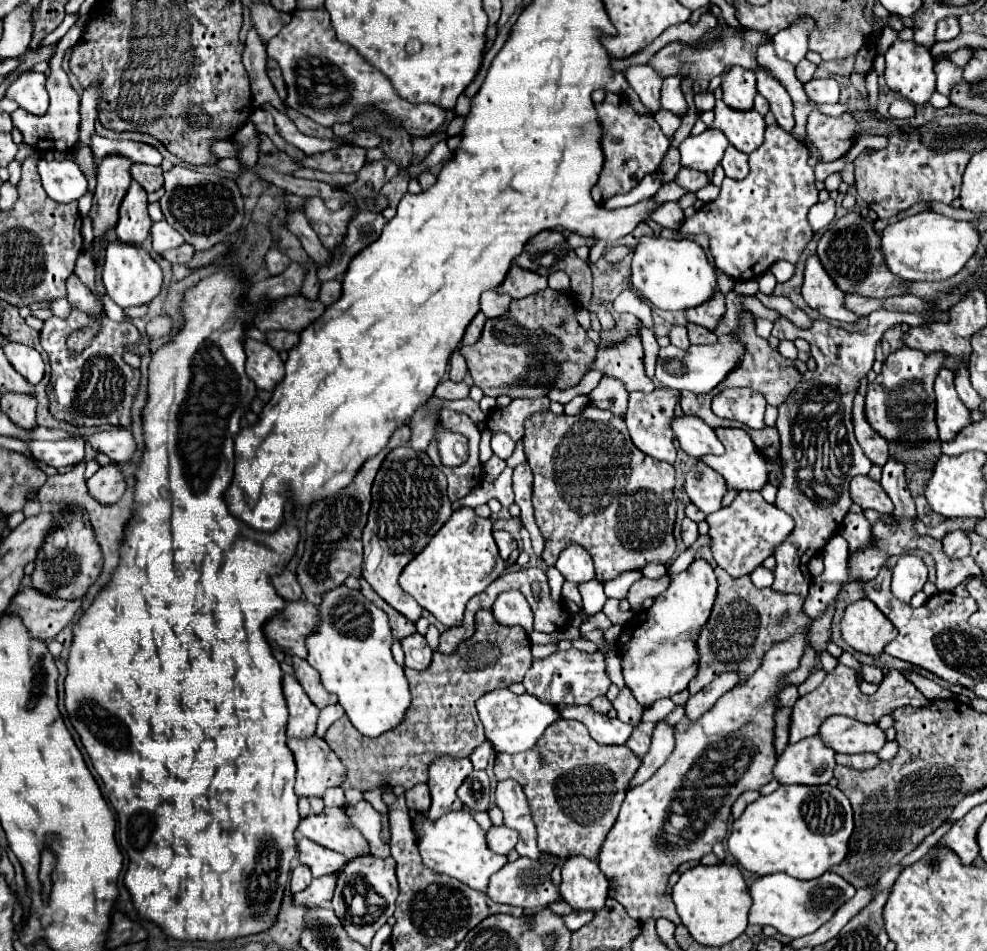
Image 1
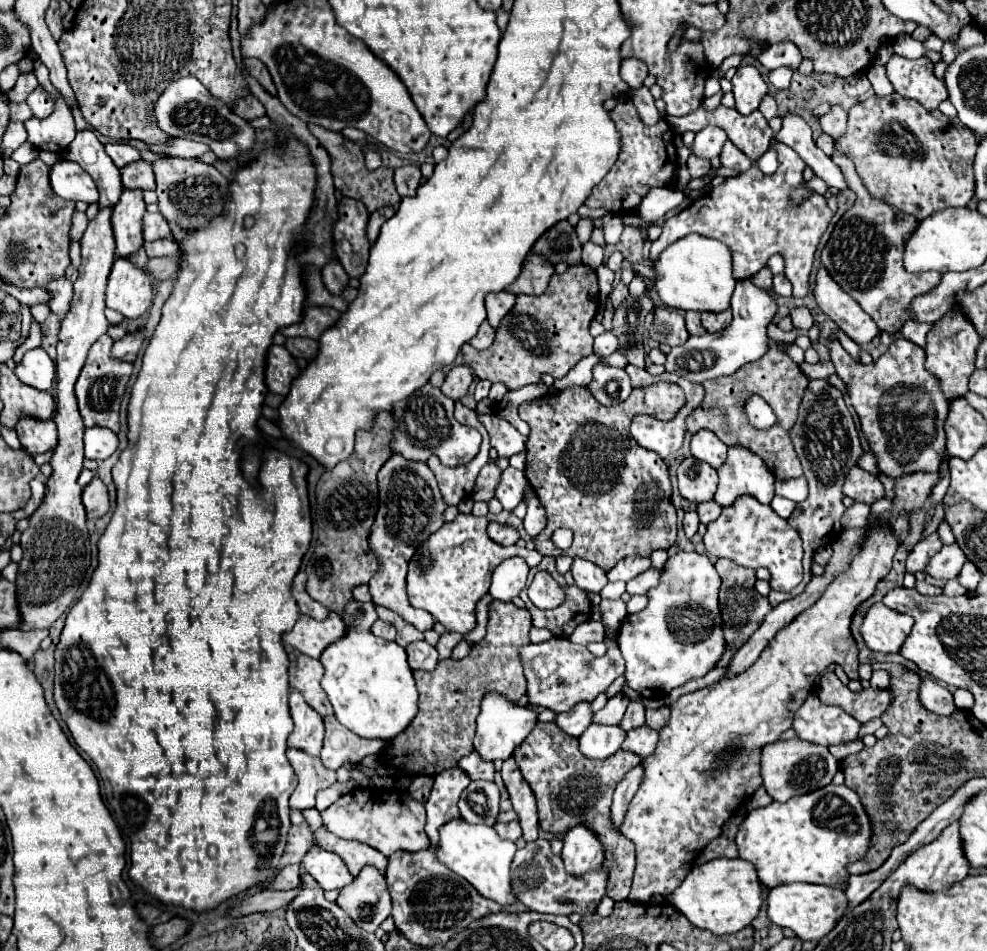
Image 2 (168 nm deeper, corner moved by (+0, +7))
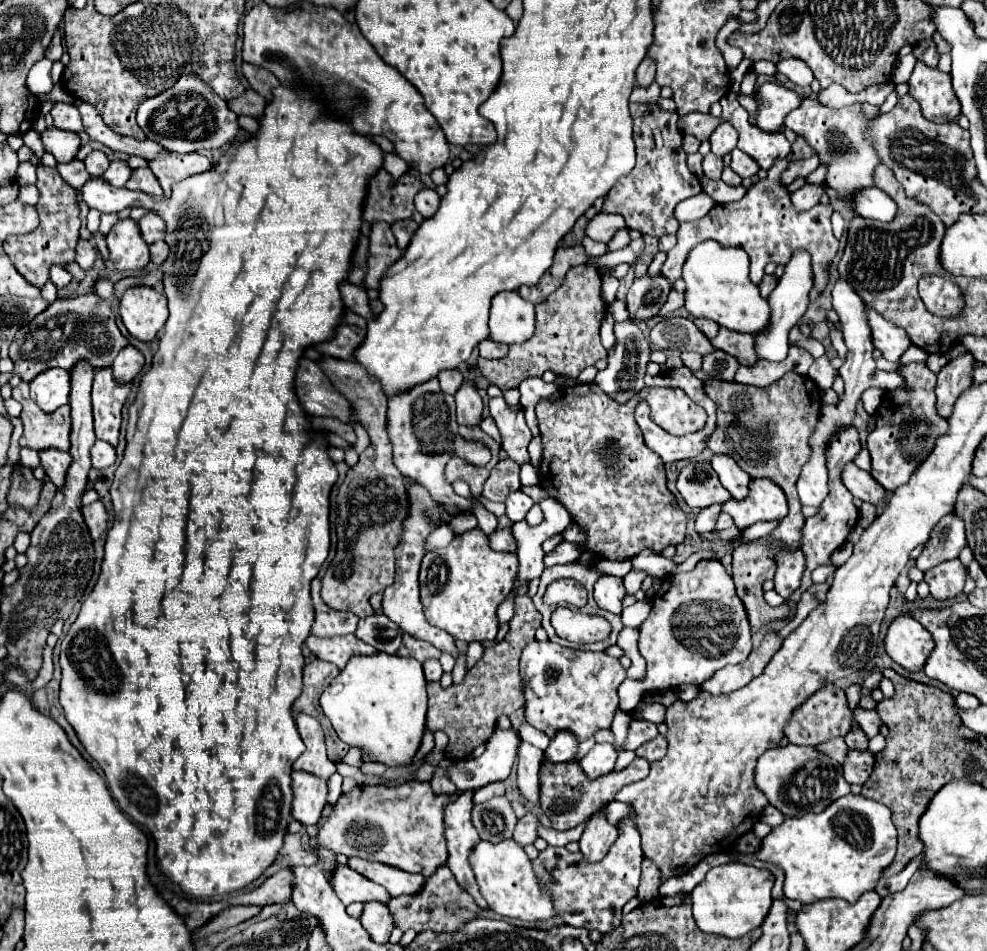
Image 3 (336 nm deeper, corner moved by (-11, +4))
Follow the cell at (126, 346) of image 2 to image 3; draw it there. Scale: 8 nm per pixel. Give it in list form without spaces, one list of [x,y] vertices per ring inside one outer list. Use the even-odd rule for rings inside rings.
[[[124,347],[118,357],[114,359],[114,365],[112,365],[112,375],[114,375],[114,381],[118,385],[126,385],[126,383],[132,383],[132,379],[140,373],[140,369],[144,367],[144,357],[140,351],[136,351],[134,347]]]

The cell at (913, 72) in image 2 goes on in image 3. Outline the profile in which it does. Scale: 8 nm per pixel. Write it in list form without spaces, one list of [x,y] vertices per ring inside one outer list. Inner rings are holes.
[[[922,61],[916,63],[910,75],[910,95],[920,103],[922,113],[932,123],[954,121],[960,115],[960,103],[954,95],[948,73],[930,69]]]

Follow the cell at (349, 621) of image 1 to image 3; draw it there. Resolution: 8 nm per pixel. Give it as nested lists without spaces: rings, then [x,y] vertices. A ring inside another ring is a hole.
[[[388,653],[352,657],[342,673],[320,695],[320,707],[340,741],[358,747],[364,761],[384,763],[386,767],[412,763],[426,727],[426,705],[422,663],[412,657]]]

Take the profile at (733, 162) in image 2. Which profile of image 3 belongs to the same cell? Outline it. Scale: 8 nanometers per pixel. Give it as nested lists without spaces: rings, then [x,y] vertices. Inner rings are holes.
[[[740,149],[732,151],[732,163],[730,163],[730,167],[740,177],[752,177],[752,175],[756,175],[760,171],[758,163],[750,155],[746,155],[744,151],[740,151]]]

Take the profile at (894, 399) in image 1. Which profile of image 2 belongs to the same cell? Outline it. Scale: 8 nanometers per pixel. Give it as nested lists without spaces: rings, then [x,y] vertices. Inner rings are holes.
[[[899,338],[873,364],[859,364],[837,340],[833,340],[831,362],[841,380],[849,386],[851,404],[859,414],[861,430],[875,452],[879,472],[895,478],[915,472],[935,474],[945,452],[943,422],[947,418],[947,402],[945,394],[941,394],[941,382],[923,366],[925,350]]]

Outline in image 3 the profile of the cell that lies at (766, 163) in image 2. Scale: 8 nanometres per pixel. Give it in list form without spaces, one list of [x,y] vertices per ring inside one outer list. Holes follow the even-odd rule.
[[[876,187],[860,191],[854,199],[854,209],[860,217],[876,219],[876,221],[884,221],[884,223],[894,221],[896,211],[898,211],[892,197],[888,197],[884,191],[880,191]]]

